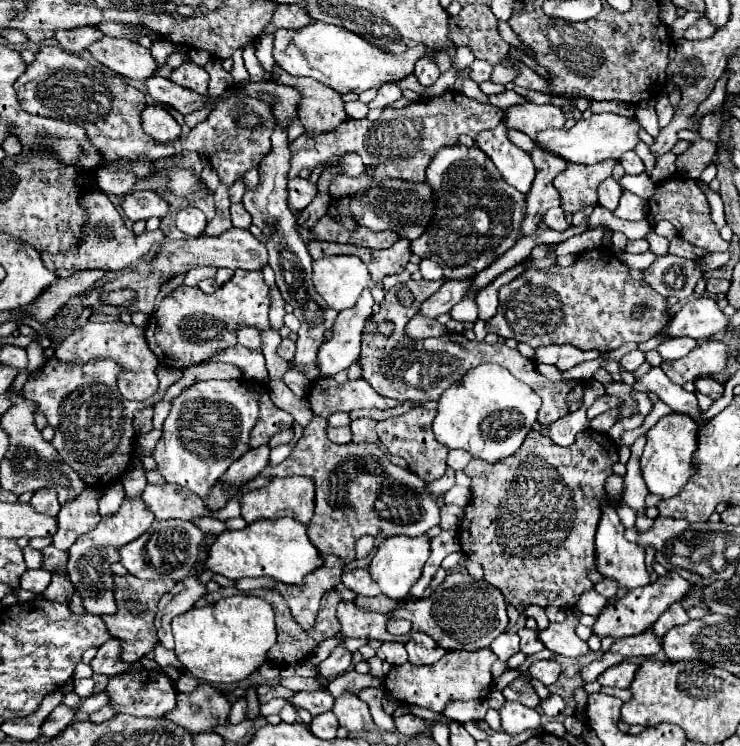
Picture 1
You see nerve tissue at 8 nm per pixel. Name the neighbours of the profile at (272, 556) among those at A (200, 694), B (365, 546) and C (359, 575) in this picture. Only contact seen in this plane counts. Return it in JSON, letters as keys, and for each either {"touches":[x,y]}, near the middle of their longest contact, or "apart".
{"A":"apart","B":"apart","C":"apart"}

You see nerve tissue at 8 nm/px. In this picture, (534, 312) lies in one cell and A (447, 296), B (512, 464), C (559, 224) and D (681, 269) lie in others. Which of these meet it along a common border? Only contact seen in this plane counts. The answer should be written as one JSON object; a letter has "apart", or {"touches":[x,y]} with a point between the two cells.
{"A":"apart","B":"apart","C":"apart","D":{"touches":[655,291]}}

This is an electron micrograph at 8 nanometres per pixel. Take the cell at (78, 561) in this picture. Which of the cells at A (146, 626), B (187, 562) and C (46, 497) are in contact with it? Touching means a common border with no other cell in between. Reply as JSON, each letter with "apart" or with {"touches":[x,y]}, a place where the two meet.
{"A":{"touches":[114,599]},"B":{"touches":[133,540]},"C":"apart"}

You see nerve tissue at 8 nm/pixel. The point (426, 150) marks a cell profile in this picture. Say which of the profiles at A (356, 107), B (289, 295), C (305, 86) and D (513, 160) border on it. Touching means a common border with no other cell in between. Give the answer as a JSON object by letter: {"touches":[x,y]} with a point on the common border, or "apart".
{"A":{"touches":[356,119]},"B":{"touches":[290,160]},"C":{"touches":[327,131]},"D":{"touches":[487,129]}}

